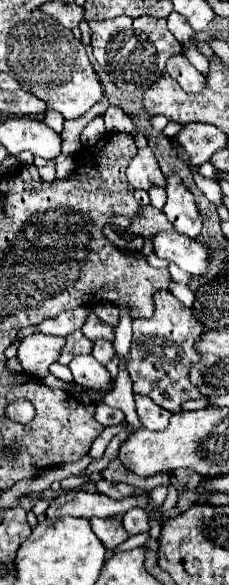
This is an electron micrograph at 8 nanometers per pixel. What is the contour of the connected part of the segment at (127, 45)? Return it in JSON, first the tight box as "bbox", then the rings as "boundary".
{"bbox":[91,16,181,92],"boundary":[[[117,16],[111,20],[93,20],[91,26],[91,48],[101,68],[113,70],[113,84],[125,92],[137,88],[149,88],[157,78],[165,74],[165,62],[173,54],[181,54],[181,44],[173,38],[167,22],[153,16]]]}

